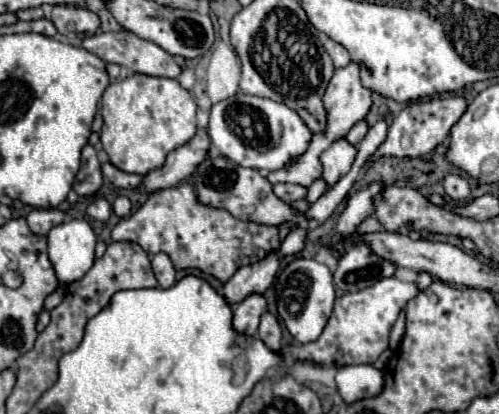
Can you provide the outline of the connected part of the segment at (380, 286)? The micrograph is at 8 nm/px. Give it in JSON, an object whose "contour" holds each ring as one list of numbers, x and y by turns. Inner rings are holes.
{"contour":[[383,278,375,286,361,292,343,294,335,300,329,324,317,342,303,346,285,346,279,354,287,366,295,362,315,362,321,366,347,366,347,364,373,364,383,350,389,348,389,332,401,312,401,308,419,294,417,284,399,282,397,278]]}

